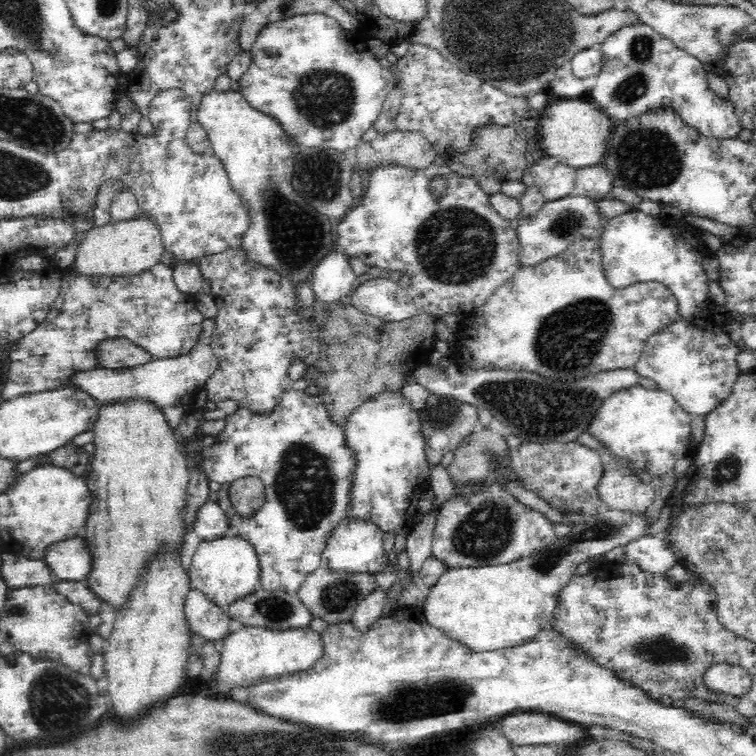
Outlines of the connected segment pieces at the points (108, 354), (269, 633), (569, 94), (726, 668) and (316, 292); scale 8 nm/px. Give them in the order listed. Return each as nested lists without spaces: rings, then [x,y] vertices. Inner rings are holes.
[[[127,338],[104,340],[98,346],[100,367],[124,369],[154,360],[148,349]]]
[[[244,626],[242,630],[223,636],[220,668],[215,679],[210,677],[209,686],[214,691],[227,694],[230,688],[245,688],[246,685],[264,677],[301,673],[312,668],[327,650],[328,645],[322,639],[322,633],[316,632],[310,626],[284,630]]]
[[[562,63],[555,73],[555,78],[546,86],[549,94],[564,96],[564,98],[580,98],[584,96],[595,83],[594,77],[577,78],[572,71],[571,63]]]
[[[714,664],[708,668],[704,681],[716,692],[738,697],[748,694],[754,686],[754,677],[748,669],[726,664]]]
[[[337,250],[327,254],[318,264],[312,277],[312,290],[316,302],[326,306],[338,302],[355,290],[357,274],[347,263],[344,252]]]

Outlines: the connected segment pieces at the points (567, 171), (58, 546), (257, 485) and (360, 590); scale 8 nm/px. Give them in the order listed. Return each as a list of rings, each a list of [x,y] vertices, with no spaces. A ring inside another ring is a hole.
[[[542,162],[530,168],[535,185],[540,188],[546,201],[568,197],[575,188],[576,171],[577,169],[558,162]]]
[[[81,536],[55,542],[44,560],[52,567],[54,577],[67,581],[87,581],[95,563],[91,546]]]
[[[255,476],[234,480],[229,489],[229,498],[236,512],[243,516],[252,516],[264,504],[264,483]]]
[[[322,566],[312,569],[301,580],[300,586],[297,588],[296,595],[300,597],[300,600],[314,613],[315,617],[328,620],[331,624],[336,622],[344,622],[352,619],[355,615],[356,608],[361,598],[367,595],[370,590],[376,586],[374,582],[374,576],[363,573],[349,573],[349,572],[338,572],[332,569],[324,568]]]

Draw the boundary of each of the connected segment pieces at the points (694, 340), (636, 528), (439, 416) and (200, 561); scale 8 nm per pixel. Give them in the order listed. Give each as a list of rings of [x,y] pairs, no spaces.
[[[708,322],[694,324],[682,332],[664,329],[645,342],[633,369],[641,376],[652,378],[657,387],[669,392],[690,416],[706,419],[706,416],[724,404],[732,394],[740,374],[740,347],[732,335],[723,328],[715,328]]]
[[[604,501],[601,502],[598,510],[596,514],[588,515],[585,522],[574,523],[568,536],[557,538],[549,548],[540,550],[530,557],[508,562],[508,564],[446,567],[440,576],[437,576],[437,580],[426,589],[422,608],[428,625],[454,639],[464,641],[464,644],[478,652],[511,647],[532,640],[540,630],[550,626],[557,607],[559,592],[576,573],[575,568],[578,564],[600,555],[605,557],[605,554],[616,546],[624,546],[634,537],[648,534],[656,524],[652,522],[652,518],[648,518],[648,512],[613,510]]]
[[[429,396],[427,408],[424,412],[420,412],[420,415],[422,415],[422,431],[426,435],[425,457],[430,471],[436,468],[442,456],[452,450],[457,442],[478,428],[478,408],[478,405],[460,402],[452,397]]]
[[[243,536],[220,537],[210,542],[200,542],[192,556],[189,575],[192,588],[202,591],[218,606],[230,606],[238,600],[254,594],[261,587],[262,569],[259,553],[248,539]]]

